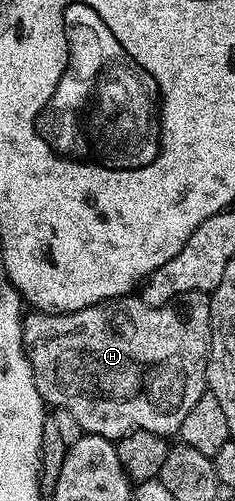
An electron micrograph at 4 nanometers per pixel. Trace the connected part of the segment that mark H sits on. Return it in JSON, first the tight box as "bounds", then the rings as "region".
{"bounds":[23,291,211,441],"region":[[[190,291],[184,295],[177,295],[171,302],[154,307],[143,302],[142,298],[134,294],[120,295],[117,299],[107,299],[103,303],[94,303],[85,309],[76,311],[60,311],[48,313],[46,311],[32,310],[23,317],[23,352],[27,354],[27,360],[31,362],[33,377],[37,389],[41,393],[44,404],[52,408],[60,407],[69,409],[73,417],[77,417],[77,425],[83,427],[89,435],[100,435],[112,441],[118,441],[130,431],[148,431],[164,437],[176,434],[189,414],[189,409],[197,405],[197,397],[201,397],[207,390],[207,351],[211,347],[211,314],[209,313],[210,298],[204,292]]]}

